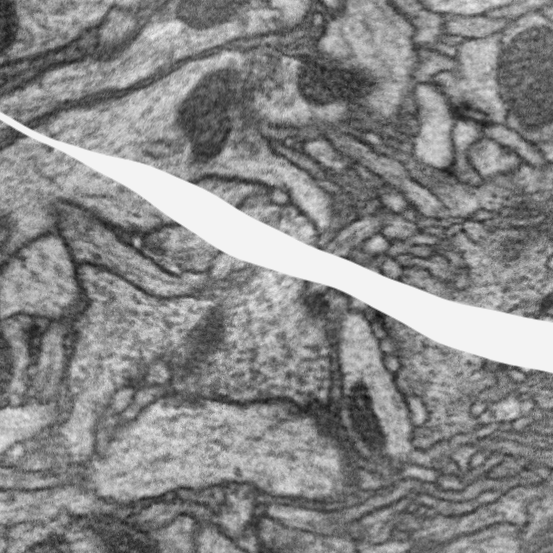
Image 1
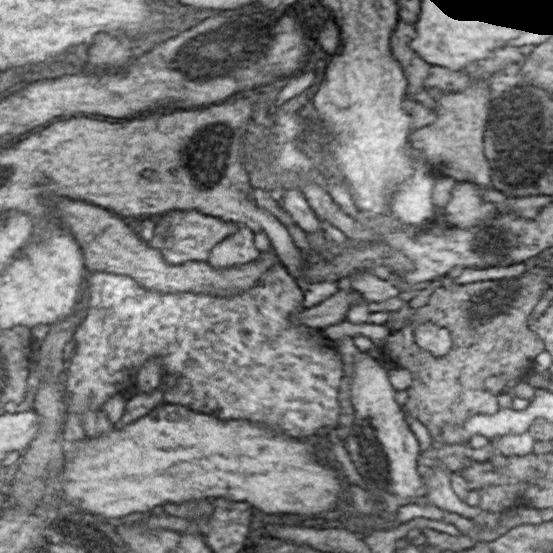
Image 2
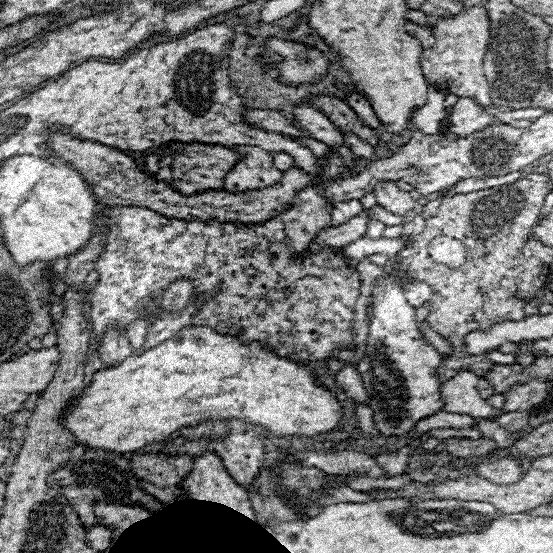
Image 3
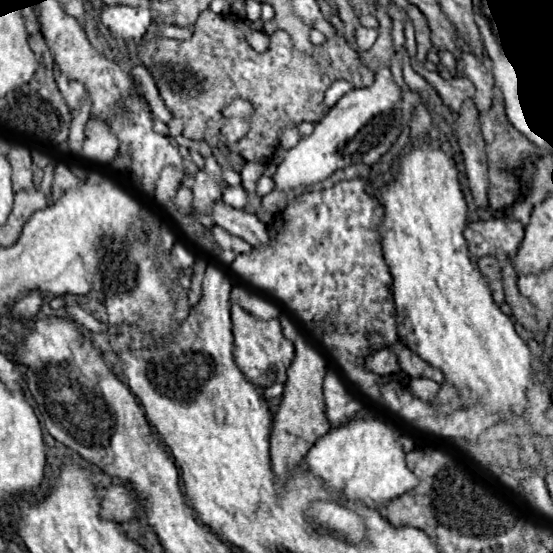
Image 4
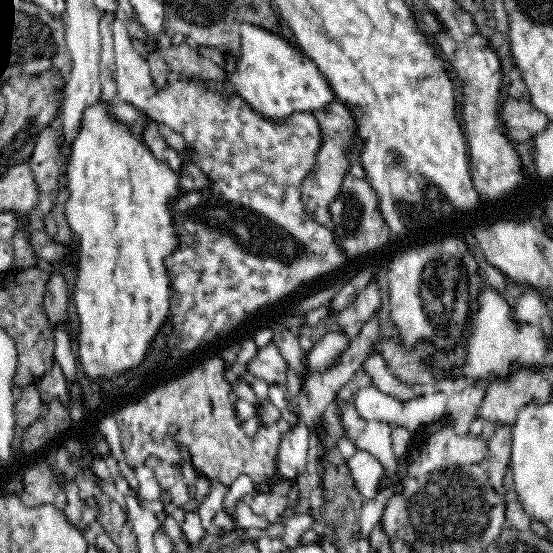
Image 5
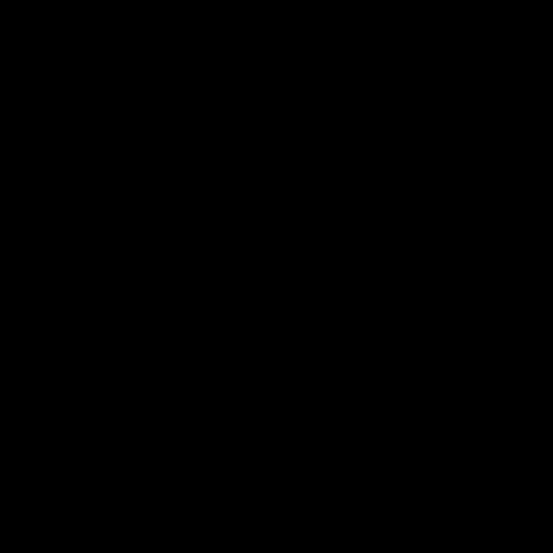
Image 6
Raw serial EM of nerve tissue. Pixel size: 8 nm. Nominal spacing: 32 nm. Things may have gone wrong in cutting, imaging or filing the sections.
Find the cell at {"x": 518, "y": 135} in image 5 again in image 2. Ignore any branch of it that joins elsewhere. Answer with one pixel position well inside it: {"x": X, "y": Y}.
{"x": 105, "y": 52}

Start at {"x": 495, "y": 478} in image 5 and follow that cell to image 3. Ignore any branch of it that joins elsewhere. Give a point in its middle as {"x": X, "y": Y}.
{"x": 436, "y": 5}

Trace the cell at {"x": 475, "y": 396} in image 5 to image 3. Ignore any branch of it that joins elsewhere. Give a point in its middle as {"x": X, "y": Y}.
{"x": 423, "y": 36}

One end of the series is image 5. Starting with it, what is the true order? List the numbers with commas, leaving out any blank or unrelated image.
5, 1, 4, 2, 3

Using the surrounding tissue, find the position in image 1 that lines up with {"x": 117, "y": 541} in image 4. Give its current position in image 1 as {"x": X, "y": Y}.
{"x": 83, "y": 20}

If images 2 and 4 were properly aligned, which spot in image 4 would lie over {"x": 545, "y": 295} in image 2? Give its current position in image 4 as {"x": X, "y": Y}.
{"x": 154, "y": 33}

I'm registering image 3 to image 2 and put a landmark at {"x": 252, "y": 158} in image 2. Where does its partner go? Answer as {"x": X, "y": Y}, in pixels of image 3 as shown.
{"x": 241, "y": 82}

